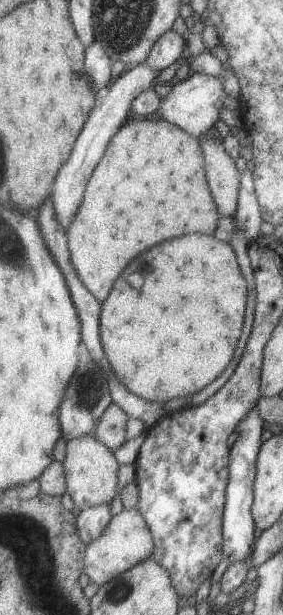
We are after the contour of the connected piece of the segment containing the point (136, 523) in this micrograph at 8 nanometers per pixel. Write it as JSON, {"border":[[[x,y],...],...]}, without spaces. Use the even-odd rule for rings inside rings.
{"border":[[[136,508],[124,509],[119,514],[111,517],[110,523],[98,539],[85,546],[84,569],[90,580],[99,586],[118,578],[131,567],[152,557],[154,540],[147,521]]]}

